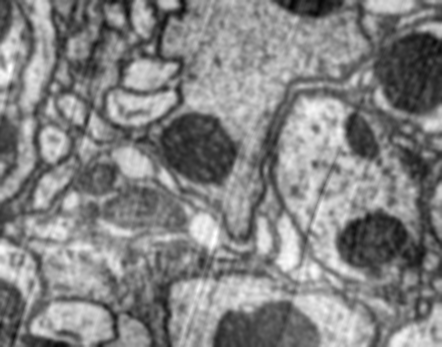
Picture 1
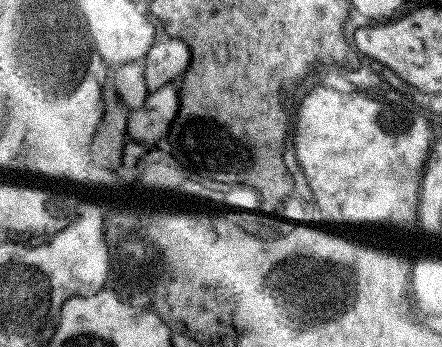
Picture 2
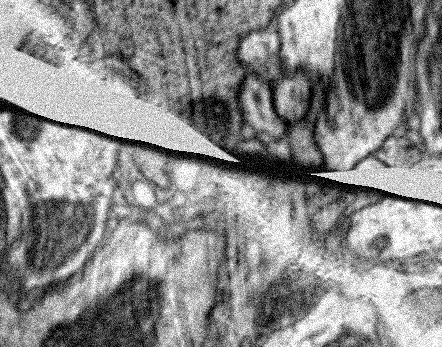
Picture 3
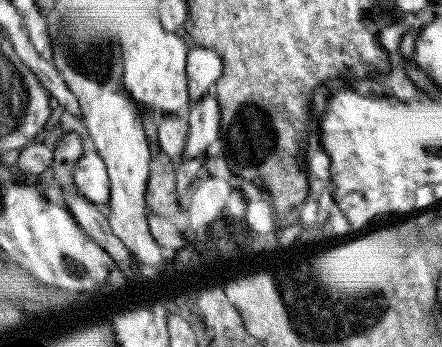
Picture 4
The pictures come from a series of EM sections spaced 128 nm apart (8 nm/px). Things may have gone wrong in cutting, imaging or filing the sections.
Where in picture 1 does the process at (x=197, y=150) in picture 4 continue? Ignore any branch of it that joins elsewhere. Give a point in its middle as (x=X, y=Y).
(x=130, y=111)

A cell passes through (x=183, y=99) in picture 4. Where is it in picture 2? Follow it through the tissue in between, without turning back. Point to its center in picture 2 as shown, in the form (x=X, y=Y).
(x=122, y=35)

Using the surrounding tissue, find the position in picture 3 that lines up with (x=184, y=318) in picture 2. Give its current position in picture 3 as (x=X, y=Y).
(x=256, y=336)

